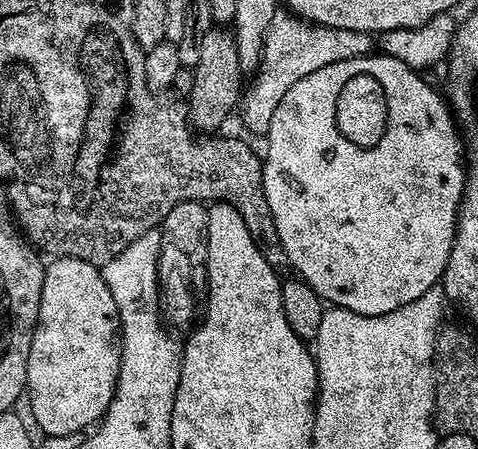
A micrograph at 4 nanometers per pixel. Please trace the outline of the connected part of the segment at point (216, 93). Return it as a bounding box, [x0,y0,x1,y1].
[189,28,245,136]

